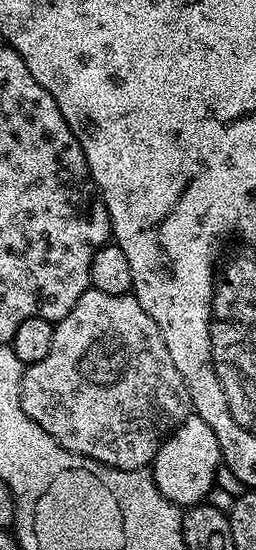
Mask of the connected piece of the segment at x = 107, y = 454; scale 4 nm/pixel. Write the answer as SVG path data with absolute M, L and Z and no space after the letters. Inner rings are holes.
M89 287L70 315L55 322L54 343L42 363L27 366L20 381L20 406L66 451L122 471L148 469L169 435L193 412L186 383L170 359L166 339L134 295L110 295Z

